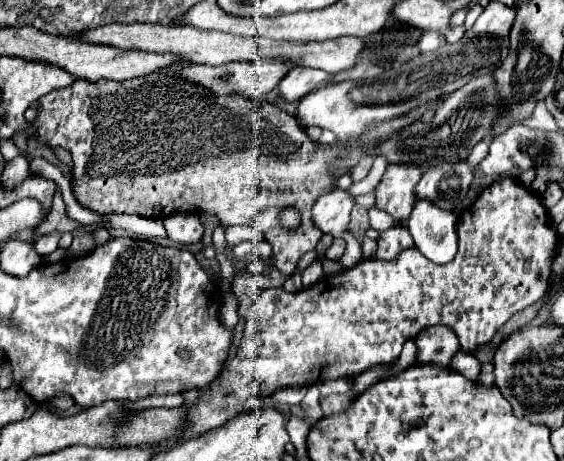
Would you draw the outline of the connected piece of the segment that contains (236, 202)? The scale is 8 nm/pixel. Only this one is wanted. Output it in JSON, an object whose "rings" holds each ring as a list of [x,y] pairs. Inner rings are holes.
{"rings":[[[171,64],[147,76],[123,82],[91,82],[79,78],[67,88],[57,88],[39,100],[37,118],[31,122],[35,128],[33,138],[49,148],[65,148],[71,152],[71,190],[83,208],[99,214],[139,214],[149,218],[163,218],[173,212],[213,214],[223,226],[261,226],[265,240],[273,246],[275,268],[287,276],[293,274],[303,254],[315,250],[323,236],[311,218],[311,208],[317,198],[329,194],[339,180],[331,170],[337,160],[355,150],[375,152],[385,140],[421,120],[427,110],[435,112],[447,98],[439,96],[437,100],[425,102],[403,116],[377,122],[357,138],[319,144],[311,140],[299,122],[283,108],[269,102],[213,96],[211,92],[205,92],[205,88],[189,84],[189,80],[181,80],[181,76],[175,74],[177,70],[181,70],[181,64]],[[283,206],[293,206],[301,212],[301,226],[295,232],[287,232],[279,226],[277,214]]]}

